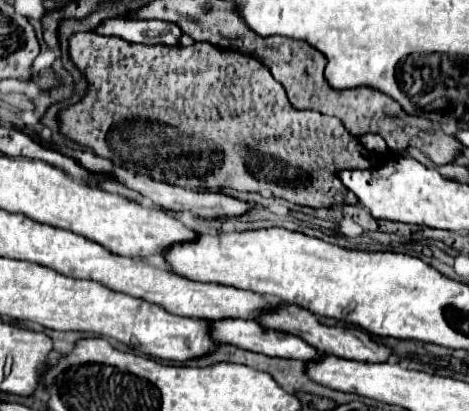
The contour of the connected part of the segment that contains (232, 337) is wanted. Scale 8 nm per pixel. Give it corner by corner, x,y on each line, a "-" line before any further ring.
219,320
209,324
219,342
233,344
249,352
259,352
275,358
293,358
301,362
317,362
321,356
313,346
305,344
301,338
281,330
265,328
259,322

